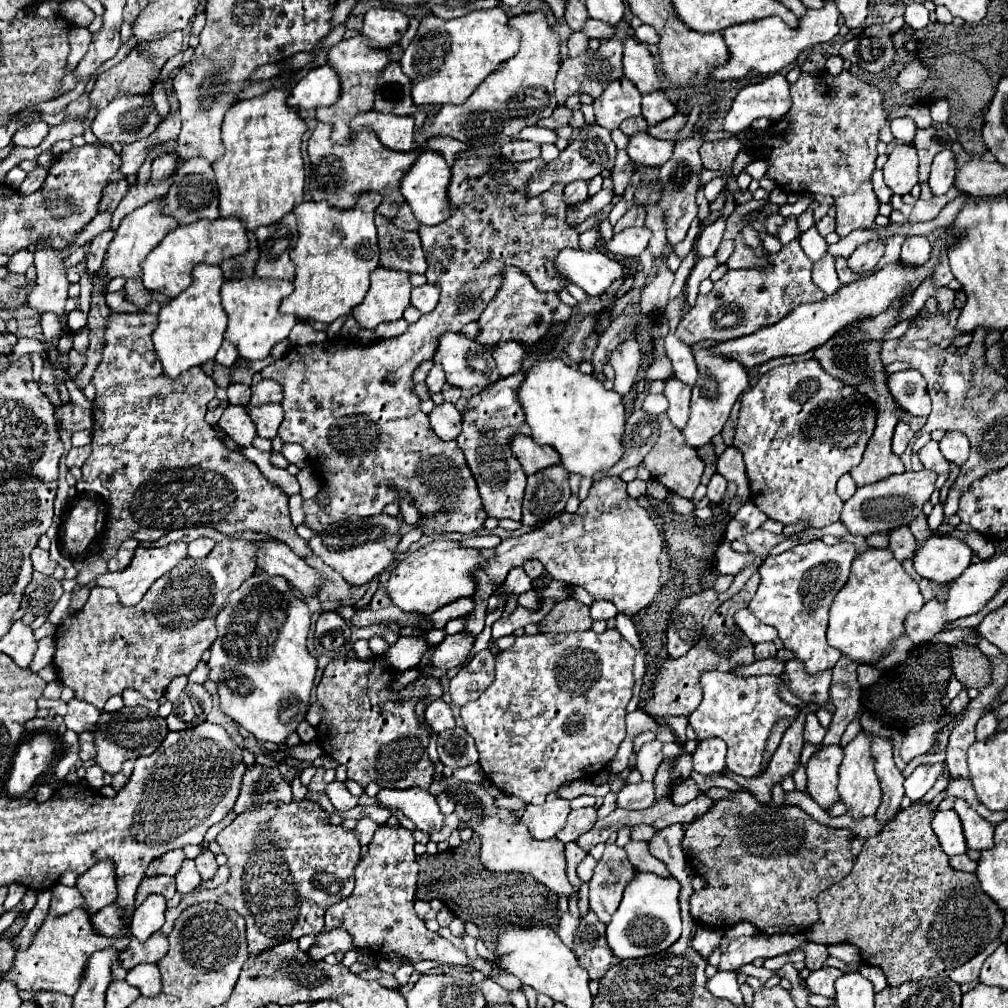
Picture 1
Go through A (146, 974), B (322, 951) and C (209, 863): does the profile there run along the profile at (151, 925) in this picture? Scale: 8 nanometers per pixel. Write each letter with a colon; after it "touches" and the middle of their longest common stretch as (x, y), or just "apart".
A: apart
B: apart
C: apart

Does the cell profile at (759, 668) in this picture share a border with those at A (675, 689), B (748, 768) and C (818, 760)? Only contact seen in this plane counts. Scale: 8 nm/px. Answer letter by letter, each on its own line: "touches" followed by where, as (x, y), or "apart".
A: touches (742, 664)
B: touches (753, 675)
C: apart

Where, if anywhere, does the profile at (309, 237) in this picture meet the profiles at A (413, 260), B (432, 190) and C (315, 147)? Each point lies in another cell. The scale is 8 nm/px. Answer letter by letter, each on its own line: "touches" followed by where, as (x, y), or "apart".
A: touches (377, 240)
B: apart
C: touches (355, 200)

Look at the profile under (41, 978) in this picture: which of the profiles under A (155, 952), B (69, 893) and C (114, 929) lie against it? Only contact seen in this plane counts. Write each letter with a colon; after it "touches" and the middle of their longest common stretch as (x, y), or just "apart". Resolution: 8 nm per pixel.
A: touches (126, 945)
B: touches (65, 913)
C: touches (101, 934)

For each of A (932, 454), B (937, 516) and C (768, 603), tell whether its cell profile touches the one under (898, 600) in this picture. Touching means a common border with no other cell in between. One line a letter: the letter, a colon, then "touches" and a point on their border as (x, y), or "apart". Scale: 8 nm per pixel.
A: apart
B: apart
C: touches (831, 606)

